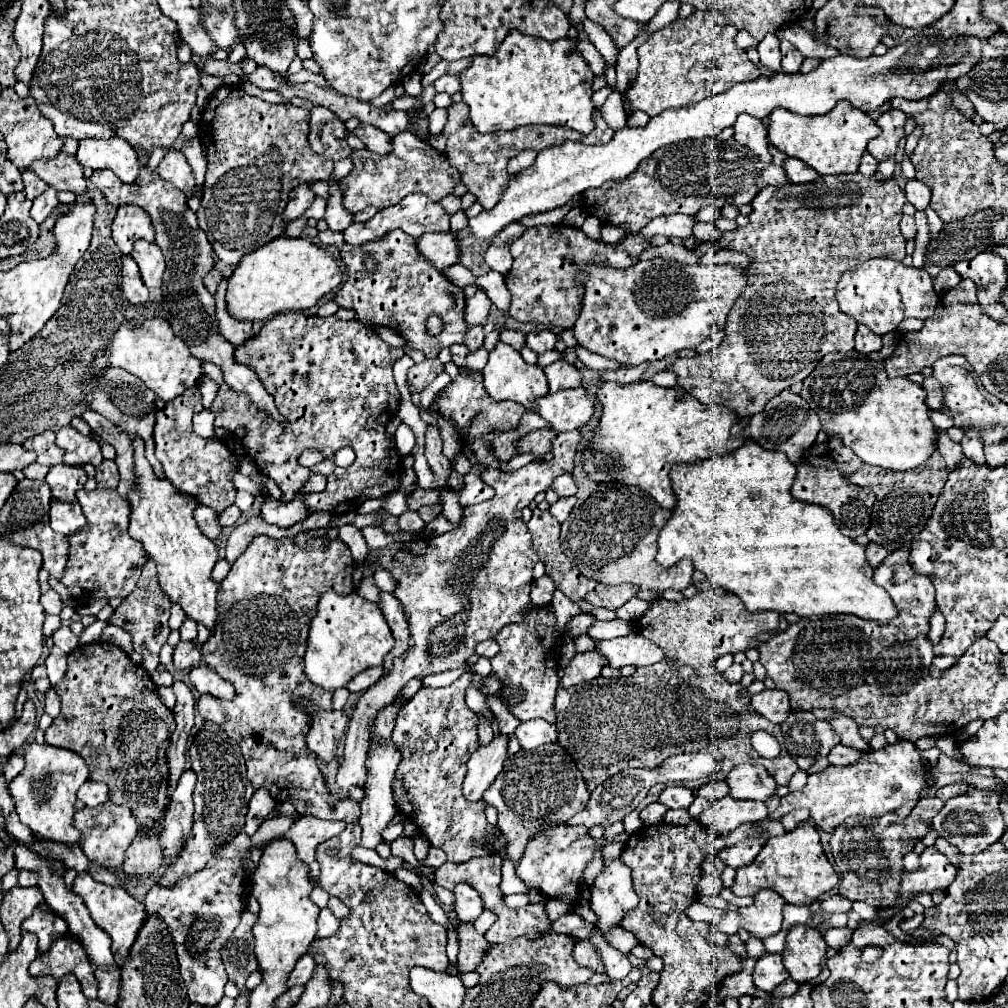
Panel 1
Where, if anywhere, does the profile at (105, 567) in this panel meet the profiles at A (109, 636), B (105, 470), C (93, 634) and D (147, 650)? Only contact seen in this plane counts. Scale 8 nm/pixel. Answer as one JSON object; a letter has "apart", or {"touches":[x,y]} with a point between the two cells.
{"A":"apart","B":{"touches":[106,487]},"C":"apart","D":{"touches":[137,579]}}

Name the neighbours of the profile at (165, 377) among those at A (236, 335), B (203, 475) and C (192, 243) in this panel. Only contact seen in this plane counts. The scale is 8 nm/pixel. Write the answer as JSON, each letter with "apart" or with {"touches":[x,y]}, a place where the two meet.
{"A":"apart","B":{"touches":[178,394]},"C":{"touches":[184,341]}}

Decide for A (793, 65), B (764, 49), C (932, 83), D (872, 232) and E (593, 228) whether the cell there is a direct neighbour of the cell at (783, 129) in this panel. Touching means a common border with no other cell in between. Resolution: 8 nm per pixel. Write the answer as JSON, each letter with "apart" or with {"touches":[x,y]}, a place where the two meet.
{"A":"apart","B":"apart","C":{"touches":[819,114]},"D":{"touches":[838,174]},"E":"apart"}

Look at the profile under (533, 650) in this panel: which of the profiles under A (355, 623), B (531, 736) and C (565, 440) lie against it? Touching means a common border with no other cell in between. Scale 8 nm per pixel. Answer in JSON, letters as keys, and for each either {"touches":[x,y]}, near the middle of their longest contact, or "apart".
{"A":"apart","B":{"touches":[539,718]},"C":{"touches":[514,622]}}

